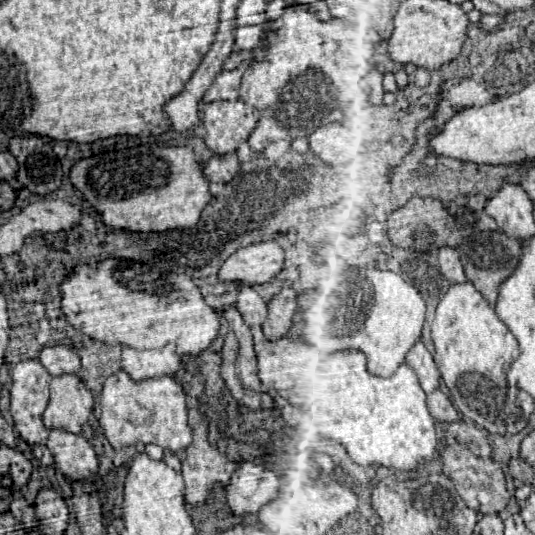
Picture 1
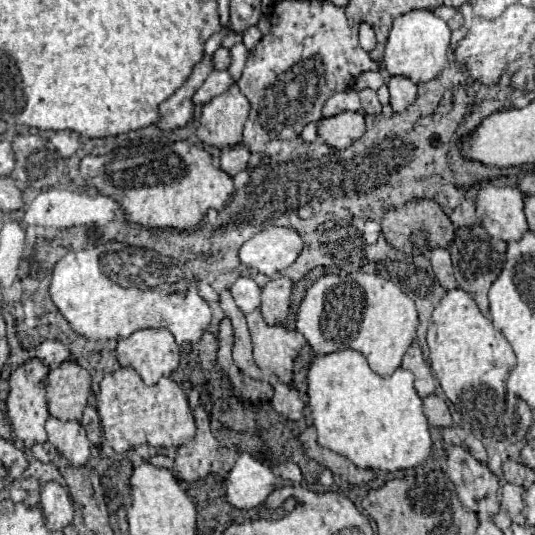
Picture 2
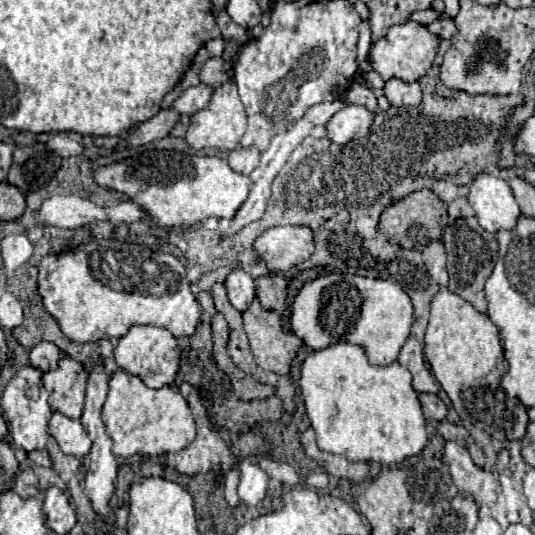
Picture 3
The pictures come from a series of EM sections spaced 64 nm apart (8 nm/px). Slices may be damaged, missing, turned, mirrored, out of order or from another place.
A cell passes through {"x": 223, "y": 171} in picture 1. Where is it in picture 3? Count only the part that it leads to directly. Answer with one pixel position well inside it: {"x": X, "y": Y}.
{"x": 244, "y": 160}

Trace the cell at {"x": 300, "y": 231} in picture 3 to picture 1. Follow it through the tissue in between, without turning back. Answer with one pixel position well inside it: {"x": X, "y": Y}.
{"x": 257, "y": 264}

